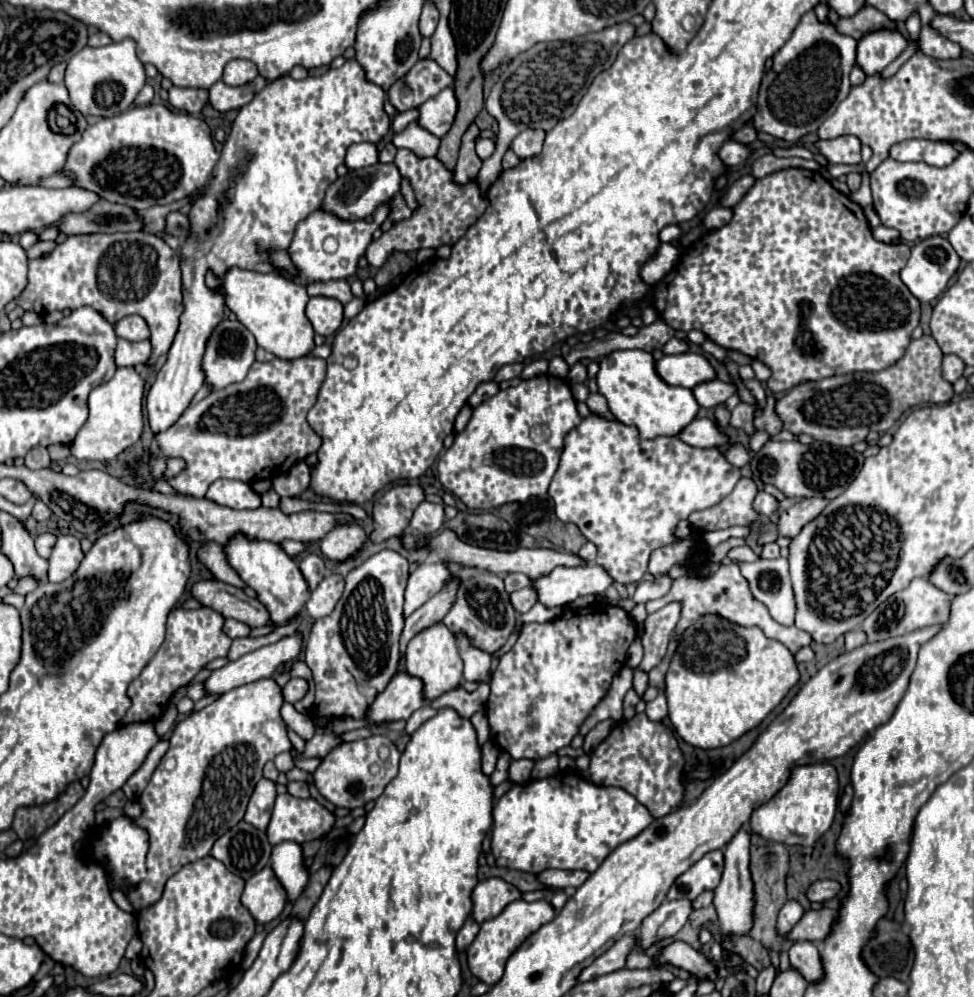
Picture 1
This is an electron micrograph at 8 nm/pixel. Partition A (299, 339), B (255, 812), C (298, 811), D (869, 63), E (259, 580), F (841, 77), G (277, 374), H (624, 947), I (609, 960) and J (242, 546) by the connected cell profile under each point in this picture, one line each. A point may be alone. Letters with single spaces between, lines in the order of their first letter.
A
B
C
D
E J
F
G
H I

